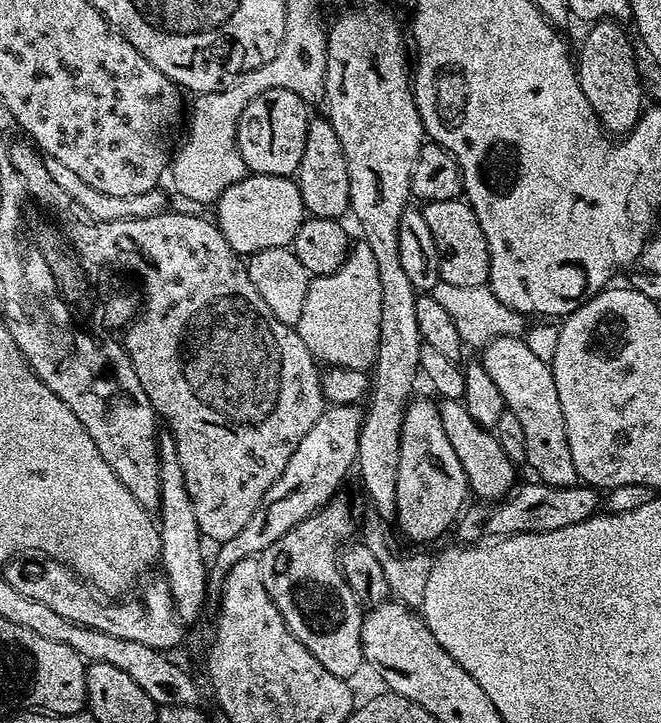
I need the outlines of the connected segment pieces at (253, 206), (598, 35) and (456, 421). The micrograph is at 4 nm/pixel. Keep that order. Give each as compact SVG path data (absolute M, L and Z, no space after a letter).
M256 172L253 176L234 181L216 204L216 223L225 234L233 234L252 232L255 228L284 228L291 220L299 221L300 207L305 207L306 201L300 195L299 183L288 176L279 176L276 172Z
M600 18L597 24L588 28L584 41L580 44L580 57L575 57L576 77L580 79L586 100L590 102L601 121L635 121L642 110L640 104L640 84L642 76L636 66L637 53L632 52L632 44L621 25L612 18Z
M463 399L439 401L442 430L446 430L446 438L454 446L454 454L458 454L458 462L462 462L462 470L468 479L471 495L484 496L480 498L500 498L513 487L517 479L514 461L508 451L500 445L500 439L495 431L483 428L474 417L468 413L468 407Z

